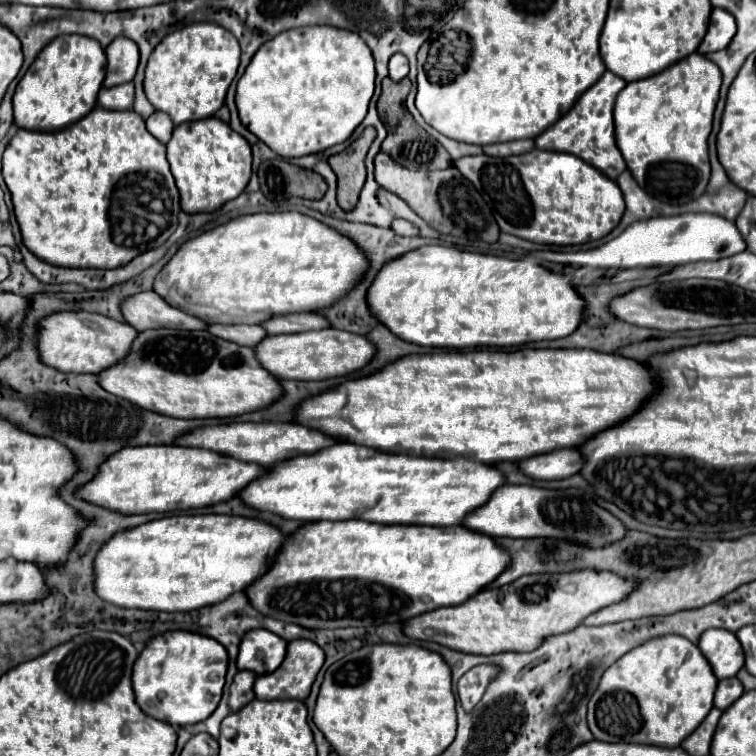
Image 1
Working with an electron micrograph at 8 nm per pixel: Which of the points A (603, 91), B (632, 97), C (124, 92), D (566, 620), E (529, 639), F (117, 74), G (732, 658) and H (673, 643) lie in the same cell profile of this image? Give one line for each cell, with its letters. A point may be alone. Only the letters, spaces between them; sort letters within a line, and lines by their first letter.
A
B
C
D E
F
G
H

